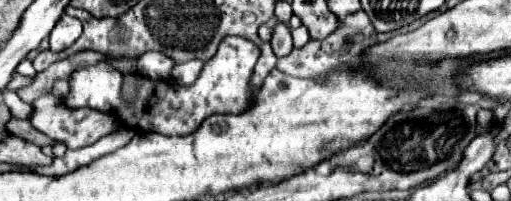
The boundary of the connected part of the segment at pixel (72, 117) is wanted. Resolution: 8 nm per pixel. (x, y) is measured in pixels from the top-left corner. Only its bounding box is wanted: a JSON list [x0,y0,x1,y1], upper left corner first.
[31,96,117,150]

